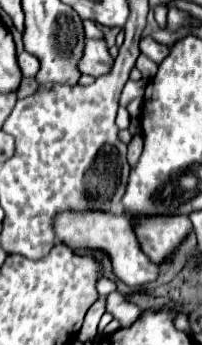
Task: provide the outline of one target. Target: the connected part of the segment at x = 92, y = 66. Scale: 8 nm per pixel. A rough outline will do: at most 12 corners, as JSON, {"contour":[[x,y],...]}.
{"contour":[[87,39],[79,73],[109,73],[113,59],[103,39]]}

